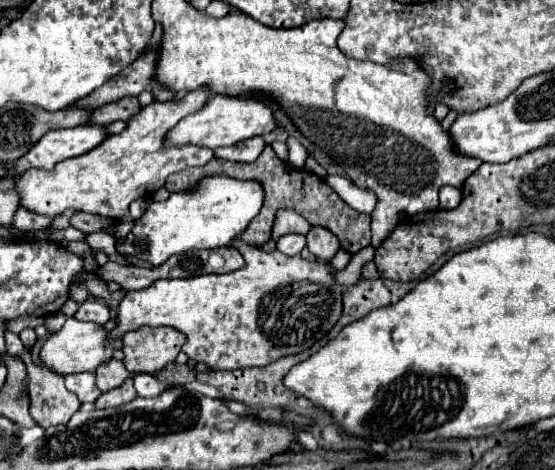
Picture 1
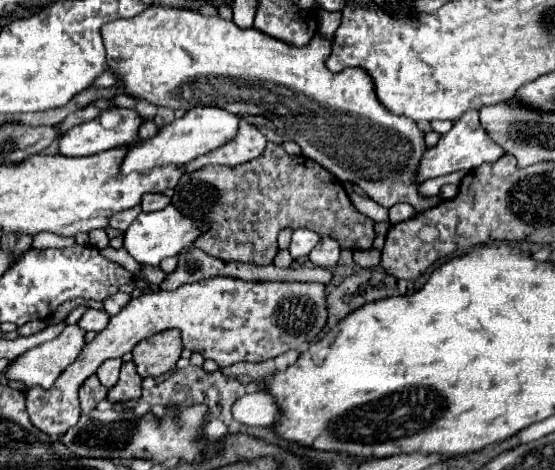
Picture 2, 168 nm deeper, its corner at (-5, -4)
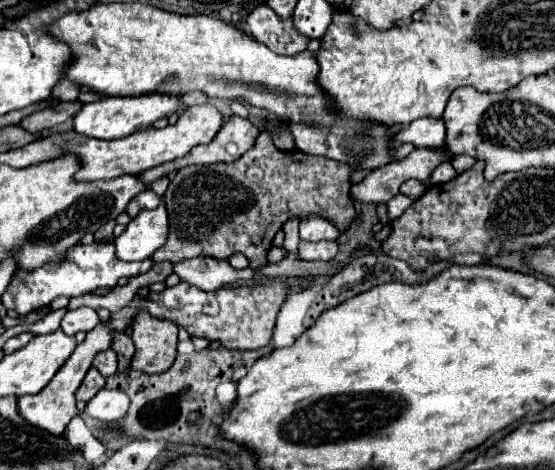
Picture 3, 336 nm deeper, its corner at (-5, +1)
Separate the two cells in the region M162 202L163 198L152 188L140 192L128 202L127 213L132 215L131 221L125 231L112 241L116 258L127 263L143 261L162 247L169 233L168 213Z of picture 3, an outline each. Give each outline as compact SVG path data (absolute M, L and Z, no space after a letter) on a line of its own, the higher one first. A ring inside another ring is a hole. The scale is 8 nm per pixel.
M147 188L145 191L140 192L139 195L133 197L131 201L128 202L127 213L131 215L140 214L142 210L152 210L157 209L163 198L157 195L157 192L152 188Z
M164 204L157 209L142 210L132 215L125 231L112 241L116 258L127 263L151 258L165 243L168 233L168 213Z

